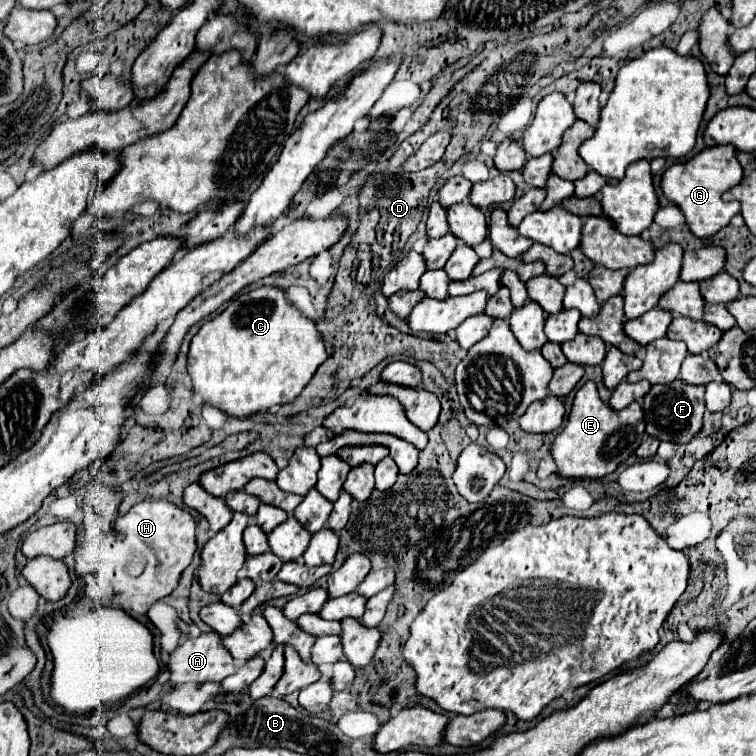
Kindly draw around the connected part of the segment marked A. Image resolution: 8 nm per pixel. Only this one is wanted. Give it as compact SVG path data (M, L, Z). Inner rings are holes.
M213 632L185 640L167 662L167 672L171 674L169 684L221 682L235 670L233 656L221 646L221 636Z

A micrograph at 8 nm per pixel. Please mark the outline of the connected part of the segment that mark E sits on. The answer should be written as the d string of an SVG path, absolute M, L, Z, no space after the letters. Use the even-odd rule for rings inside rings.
M587 382L575 394L573 408L567 416L565 428L551 444L551 456L557 464L557 474L561 478L577 478L577 480L597 480L611 474L621 462L625 462L641 444L645 436L645 420L639 402L629 404L623 410L611 410L601 402L597 394L597 386Z

